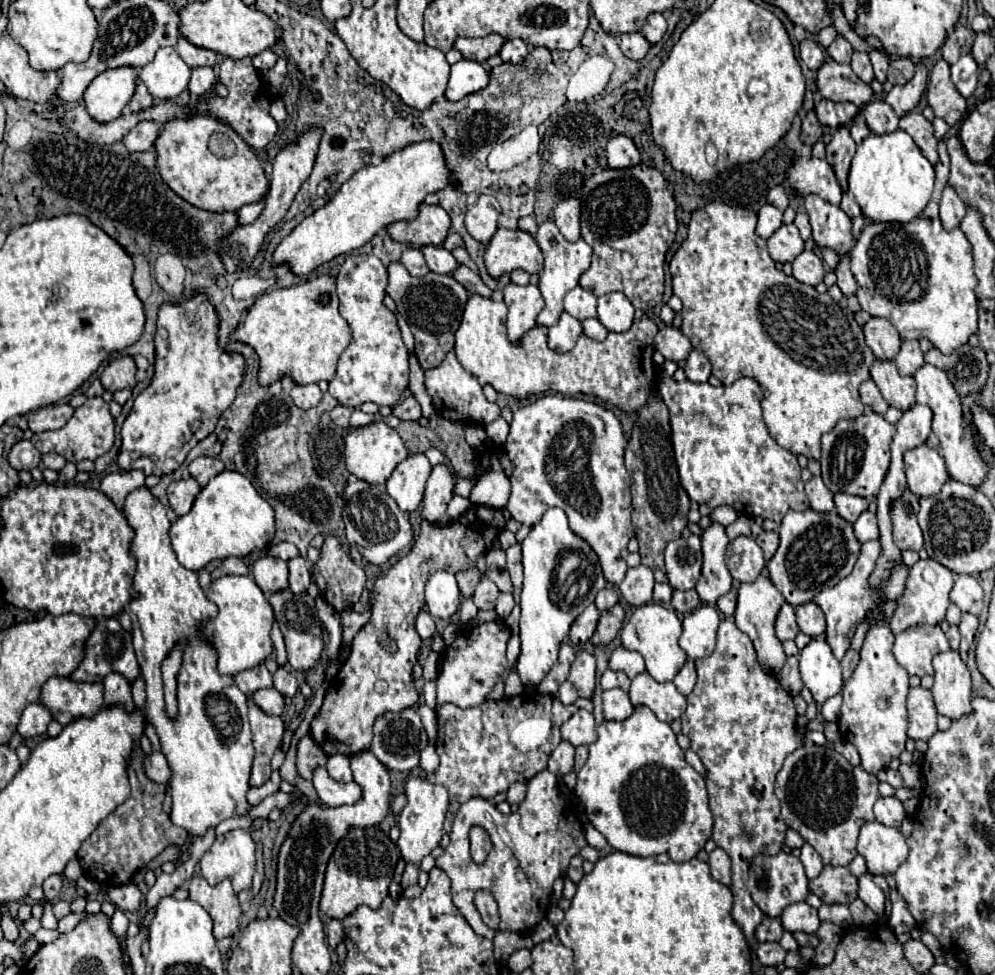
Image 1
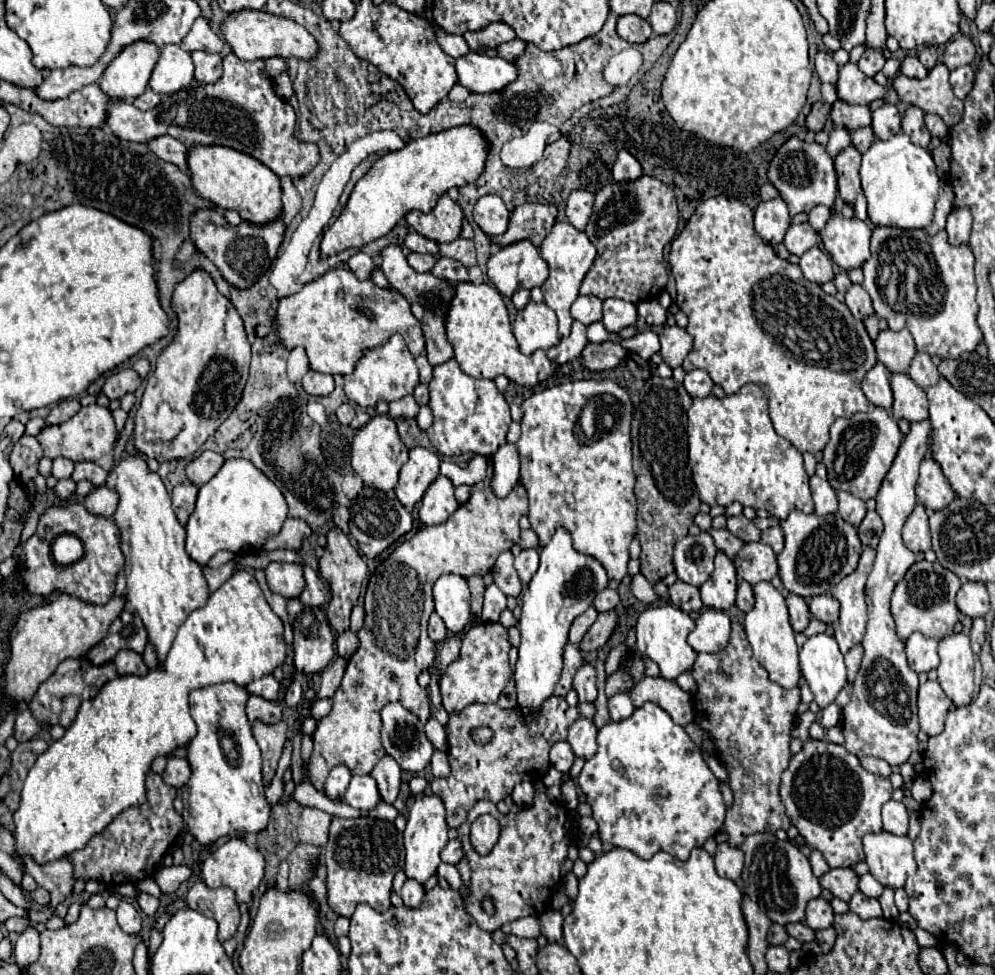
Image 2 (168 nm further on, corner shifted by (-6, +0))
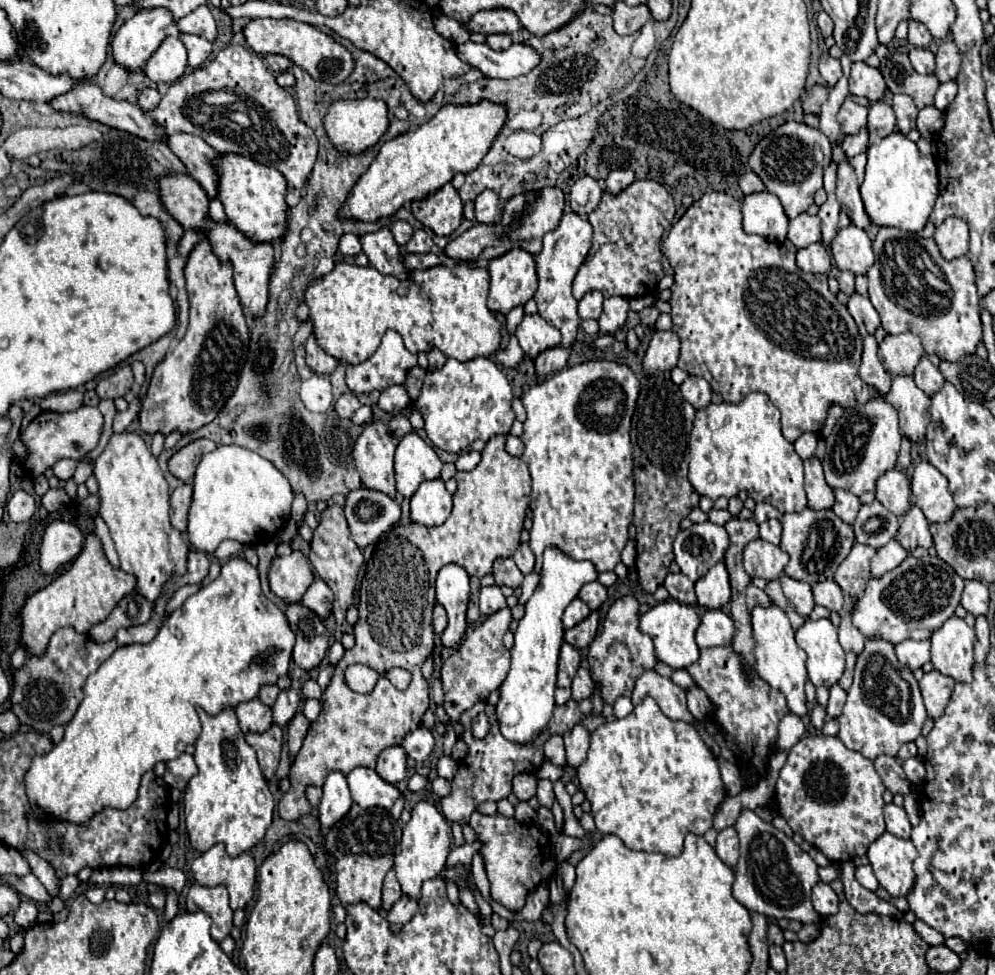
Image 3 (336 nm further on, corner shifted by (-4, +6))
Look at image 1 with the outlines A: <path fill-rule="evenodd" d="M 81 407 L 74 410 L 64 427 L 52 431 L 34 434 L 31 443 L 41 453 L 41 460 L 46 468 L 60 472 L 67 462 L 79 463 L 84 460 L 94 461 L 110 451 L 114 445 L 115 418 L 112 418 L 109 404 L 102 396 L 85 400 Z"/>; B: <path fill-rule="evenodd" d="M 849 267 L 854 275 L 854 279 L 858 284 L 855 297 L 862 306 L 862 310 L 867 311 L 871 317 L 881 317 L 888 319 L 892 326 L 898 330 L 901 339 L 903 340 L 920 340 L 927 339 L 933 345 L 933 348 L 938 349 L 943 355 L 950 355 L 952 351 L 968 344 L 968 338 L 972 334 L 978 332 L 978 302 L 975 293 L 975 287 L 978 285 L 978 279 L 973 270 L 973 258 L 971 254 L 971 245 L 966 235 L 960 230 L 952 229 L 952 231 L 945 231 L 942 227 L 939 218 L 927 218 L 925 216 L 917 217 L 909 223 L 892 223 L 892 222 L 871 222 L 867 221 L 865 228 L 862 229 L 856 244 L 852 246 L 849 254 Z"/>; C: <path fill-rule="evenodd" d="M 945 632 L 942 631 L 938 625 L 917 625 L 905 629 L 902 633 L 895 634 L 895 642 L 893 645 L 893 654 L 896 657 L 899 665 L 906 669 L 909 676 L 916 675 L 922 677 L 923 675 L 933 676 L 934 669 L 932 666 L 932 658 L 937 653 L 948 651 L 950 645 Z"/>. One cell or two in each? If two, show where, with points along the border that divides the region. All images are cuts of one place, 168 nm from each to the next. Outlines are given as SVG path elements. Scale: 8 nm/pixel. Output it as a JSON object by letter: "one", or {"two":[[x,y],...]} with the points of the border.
{"A":{"two":[[41,456],[48,452],[57,452],[66,462]]},"B":"one","C":"one"}

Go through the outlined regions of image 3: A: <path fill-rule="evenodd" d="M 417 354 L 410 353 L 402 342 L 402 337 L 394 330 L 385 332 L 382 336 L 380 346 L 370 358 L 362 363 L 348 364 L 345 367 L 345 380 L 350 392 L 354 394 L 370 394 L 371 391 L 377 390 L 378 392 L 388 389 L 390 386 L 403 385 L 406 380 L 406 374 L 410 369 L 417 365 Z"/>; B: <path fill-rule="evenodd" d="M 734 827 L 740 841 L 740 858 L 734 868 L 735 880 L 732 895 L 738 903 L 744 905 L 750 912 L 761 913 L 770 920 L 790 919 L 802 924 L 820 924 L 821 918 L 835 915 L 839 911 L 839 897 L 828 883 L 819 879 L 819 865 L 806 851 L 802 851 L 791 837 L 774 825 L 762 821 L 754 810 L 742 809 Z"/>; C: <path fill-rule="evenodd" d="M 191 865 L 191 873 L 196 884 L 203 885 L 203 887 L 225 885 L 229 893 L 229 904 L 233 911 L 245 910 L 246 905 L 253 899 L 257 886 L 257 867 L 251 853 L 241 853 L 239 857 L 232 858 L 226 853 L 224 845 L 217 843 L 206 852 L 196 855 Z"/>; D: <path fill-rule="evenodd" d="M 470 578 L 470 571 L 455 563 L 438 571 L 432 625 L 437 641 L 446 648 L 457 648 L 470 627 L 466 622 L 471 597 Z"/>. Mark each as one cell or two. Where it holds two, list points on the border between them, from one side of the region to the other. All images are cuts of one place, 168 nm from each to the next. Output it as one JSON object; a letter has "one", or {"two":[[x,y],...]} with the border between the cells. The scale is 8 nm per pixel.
{"A":"one","B":{"two":[[820,879],[811,888],[810,898],[813,908],[821,917]]},"C":"one","D":{"two":[[436,602],[443,607],[447,616],[447,624],[437,638]]}}

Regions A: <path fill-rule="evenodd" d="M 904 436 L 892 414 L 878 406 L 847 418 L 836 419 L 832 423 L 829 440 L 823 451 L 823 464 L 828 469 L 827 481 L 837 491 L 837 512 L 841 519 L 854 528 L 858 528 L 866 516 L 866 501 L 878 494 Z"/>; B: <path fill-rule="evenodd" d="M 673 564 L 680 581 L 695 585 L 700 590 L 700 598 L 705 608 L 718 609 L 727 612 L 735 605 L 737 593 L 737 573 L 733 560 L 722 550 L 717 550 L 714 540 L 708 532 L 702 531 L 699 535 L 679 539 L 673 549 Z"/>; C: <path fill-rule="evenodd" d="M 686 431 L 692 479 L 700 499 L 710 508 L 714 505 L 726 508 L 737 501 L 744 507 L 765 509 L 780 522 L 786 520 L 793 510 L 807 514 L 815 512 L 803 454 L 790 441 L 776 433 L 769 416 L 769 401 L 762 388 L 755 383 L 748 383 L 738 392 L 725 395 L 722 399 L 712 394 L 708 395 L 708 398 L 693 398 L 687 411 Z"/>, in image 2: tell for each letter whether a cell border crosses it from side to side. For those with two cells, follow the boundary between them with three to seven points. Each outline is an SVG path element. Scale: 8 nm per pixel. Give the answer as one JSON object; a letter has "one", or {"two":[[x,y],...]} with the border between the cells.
{"A":{"two":[[837,492],[839,490],[851,492],[865,502]]},"B":{"two":[[717,550],[713,558],[711,574],[698,587]]},"C":"one"}

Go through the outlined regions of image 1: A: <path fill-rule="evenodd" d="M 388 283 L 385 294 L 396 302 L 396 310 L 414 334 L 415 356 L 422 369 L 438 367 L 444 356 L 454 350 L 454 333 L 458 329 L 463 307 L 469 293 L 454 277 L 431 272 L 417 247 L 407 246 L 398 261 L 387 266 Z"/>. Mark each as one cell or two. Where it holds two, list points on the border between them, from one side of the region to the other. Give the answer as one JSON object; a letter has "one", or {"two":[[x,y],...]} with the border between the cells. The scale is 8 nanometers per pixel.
{"A":{"two":[[399,260],[414,276],[421,276],[428,271],[430,272]]}}

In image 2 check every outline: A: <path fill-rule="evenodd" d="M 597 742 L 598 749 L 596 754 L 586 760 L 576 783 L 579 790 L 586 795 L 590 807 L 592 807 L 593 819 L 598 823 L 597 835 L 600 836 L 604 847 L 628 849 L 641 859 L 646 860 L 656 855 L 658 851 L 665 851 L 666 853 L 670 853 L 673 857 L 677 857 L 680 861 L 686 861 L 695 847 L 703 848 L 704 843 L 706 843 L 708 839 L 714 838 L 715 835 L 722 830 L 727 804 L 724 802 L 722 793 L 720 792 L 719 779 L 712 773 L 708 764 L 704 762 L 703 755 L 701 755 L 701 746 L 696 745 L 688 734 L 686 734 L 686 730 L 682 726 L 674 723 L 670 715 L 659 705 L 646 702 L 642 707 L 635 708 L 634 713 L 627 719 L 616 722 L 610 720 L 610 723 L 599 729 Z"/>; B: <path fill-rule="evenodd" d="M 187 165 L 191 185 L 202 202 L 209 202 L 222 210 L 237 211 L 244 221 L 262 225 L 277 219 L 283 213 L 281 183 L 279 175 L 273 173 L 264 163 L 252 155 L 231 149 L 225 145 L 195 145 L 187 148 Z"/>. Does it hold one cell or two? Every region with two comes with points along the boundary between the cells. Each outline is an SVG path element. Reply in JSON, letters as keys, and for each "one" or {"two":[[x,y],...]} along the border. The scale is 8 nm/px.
{"A":"one","B":"one"}

